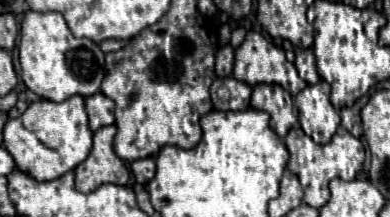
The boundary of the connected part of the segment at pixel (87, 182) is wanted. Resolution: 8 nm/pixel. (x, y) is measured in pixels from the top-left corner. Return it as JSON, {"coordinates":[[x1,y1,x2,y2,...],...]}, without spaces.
{"coordinates":[[105,126,99,128,93,134,93,148,87,156,87,160,83,160,77,168,75,168,75,188,79,192,93,192,95,188,99,188,101,184,117,184,117,186,125,186,129,182,129,168,125,162,121,162,121,158,113,152,113,138,115,138,117,128,115,126]]}

